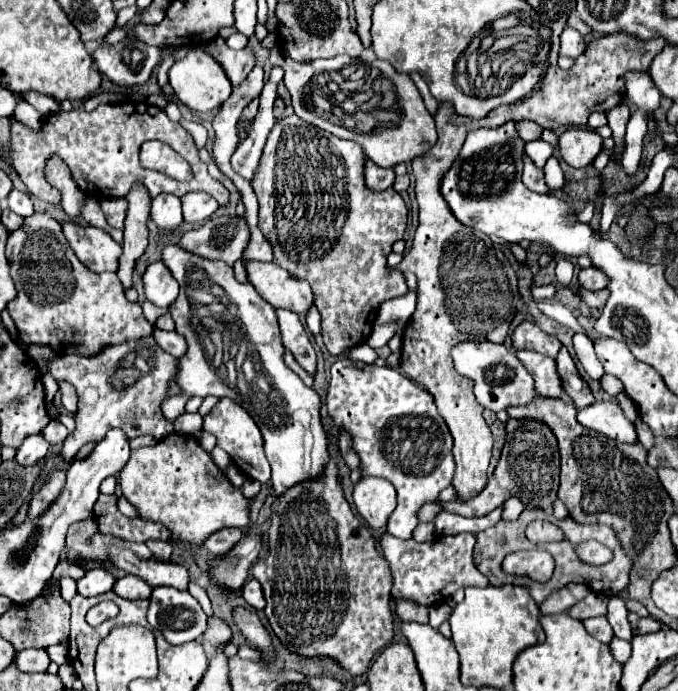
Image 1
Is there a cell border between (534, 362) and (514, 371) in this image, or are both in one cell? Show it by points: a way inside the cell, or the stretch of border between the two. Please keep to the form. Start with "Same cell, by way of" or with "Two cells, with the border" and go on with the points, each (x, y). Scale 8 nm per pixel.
Two cells, with the border (516, 352), (517, 357), (525, 366), (525, 369), (529, 371), (529, 373), (533, 376), (534, 386), (537, 390), (538, 396)

